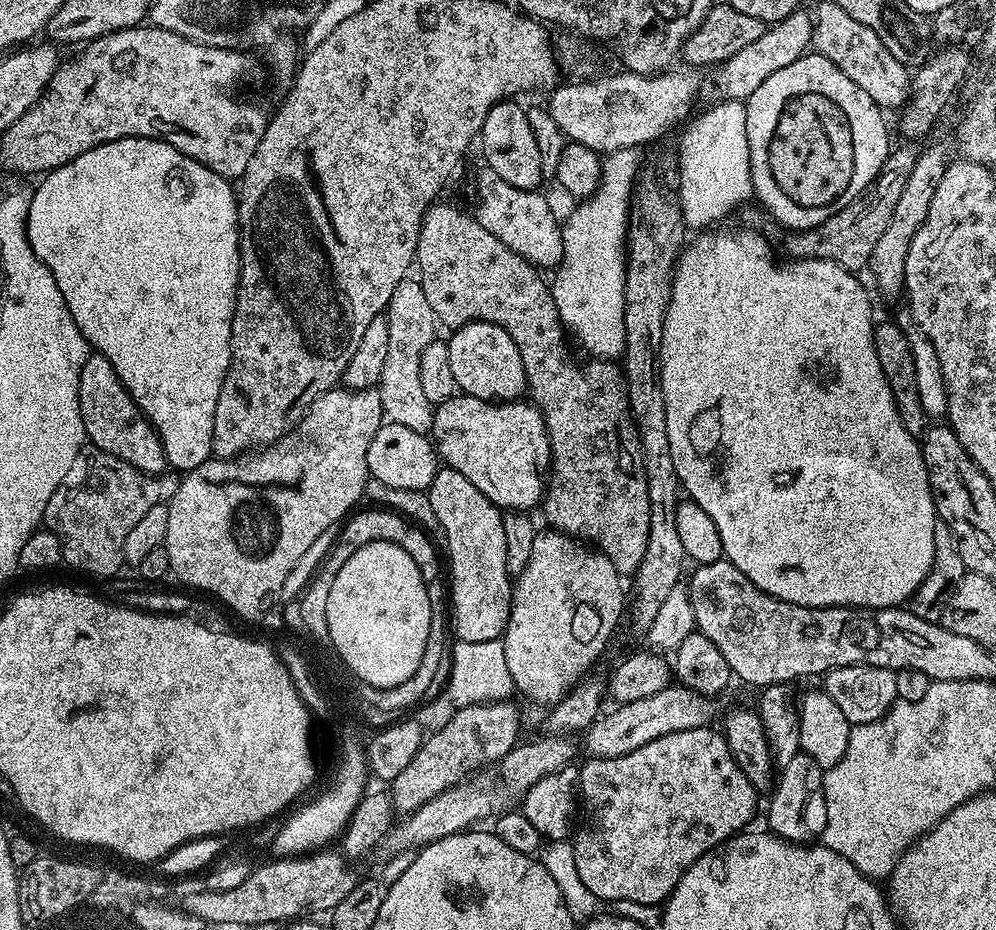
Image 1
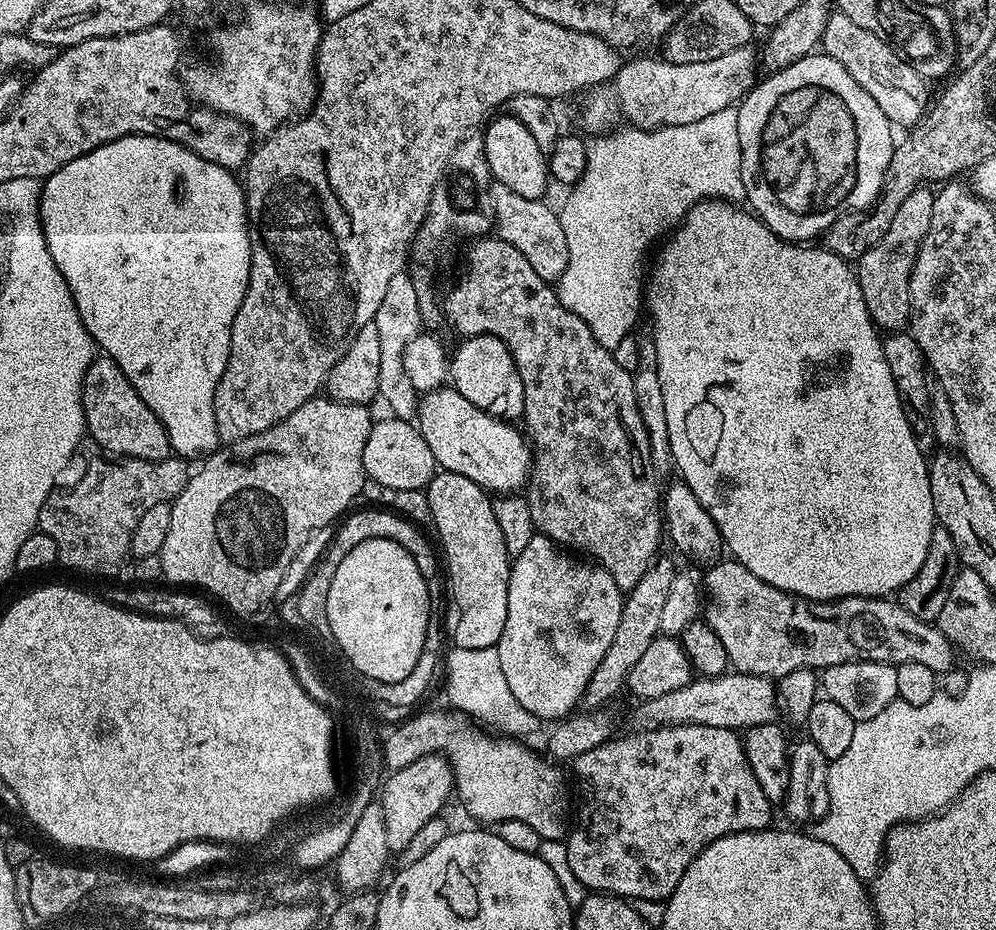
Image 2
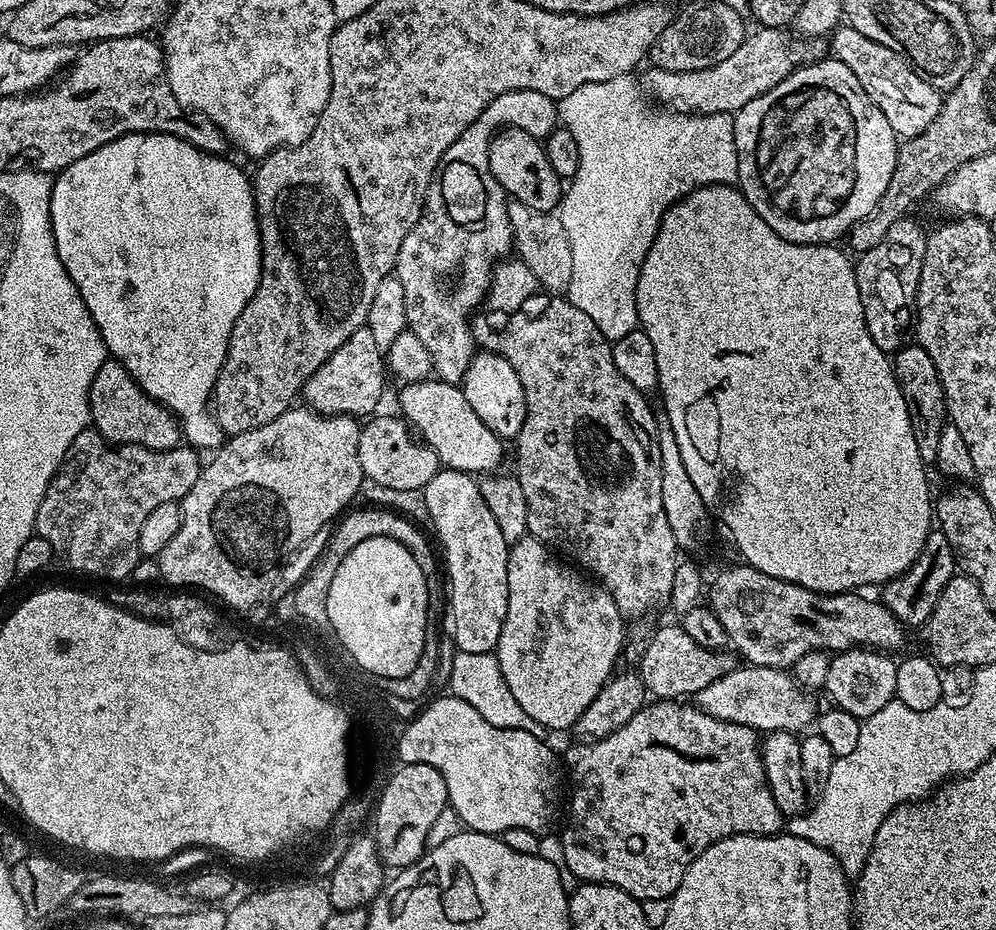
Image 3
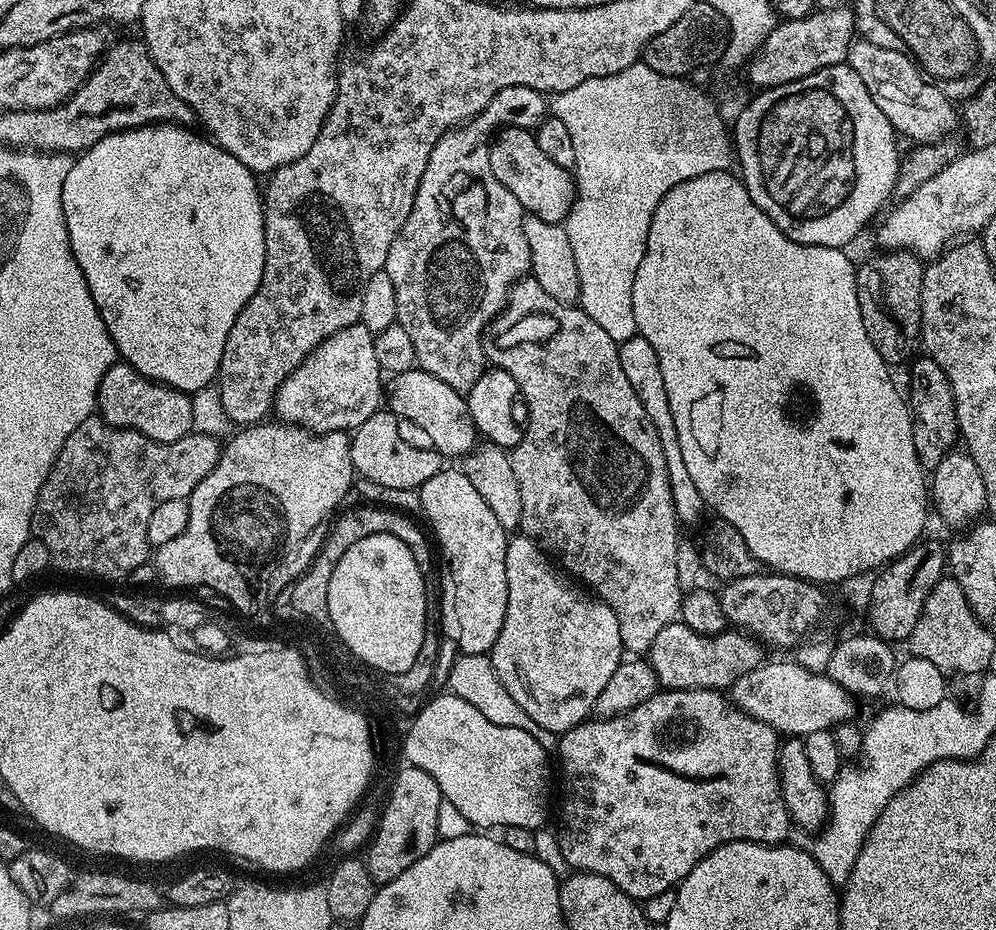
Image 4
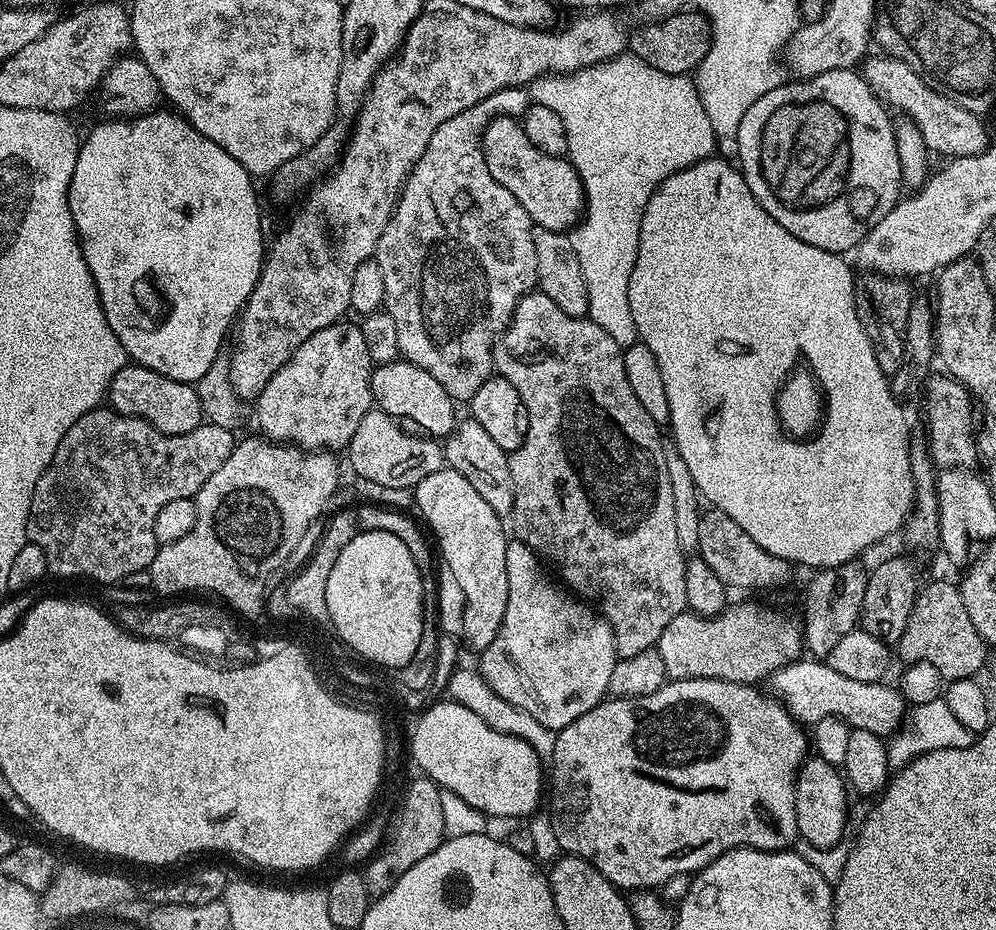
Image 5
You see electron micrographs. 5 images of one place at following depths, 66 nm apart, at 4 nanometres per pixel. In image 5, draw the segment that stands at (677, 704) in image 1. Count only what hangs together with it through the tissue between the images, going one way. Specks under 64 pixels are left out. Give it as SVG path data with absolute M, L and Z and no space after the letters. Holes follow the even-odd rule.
M820 658L795 660L793 664L775 672L770 678L770 684L773 688L771 691L804 726L814 726L822 718L837 716L846 721L851 729L861 728L886 738L895 733L906 720L906 701L895 687L892 689L888 682L875 684L845 678Z

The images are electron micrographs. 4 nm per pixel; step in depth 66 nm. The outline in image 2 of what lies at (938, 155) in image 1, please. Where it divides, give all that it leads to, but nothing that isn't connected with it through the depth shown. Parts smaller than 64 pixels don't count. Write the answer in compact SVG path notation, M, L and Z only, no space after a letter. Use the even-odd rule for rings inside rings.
M921 186L907 195L894 213L886 234L882 234L882 238L878 238L878 242L874 242L858 261L858 279L866 310L877 329L888 334L905 331L912 318L910 274L914 270L920 240L926 238L926 230L930 230L930 214L936 197L936 192L930 189Z

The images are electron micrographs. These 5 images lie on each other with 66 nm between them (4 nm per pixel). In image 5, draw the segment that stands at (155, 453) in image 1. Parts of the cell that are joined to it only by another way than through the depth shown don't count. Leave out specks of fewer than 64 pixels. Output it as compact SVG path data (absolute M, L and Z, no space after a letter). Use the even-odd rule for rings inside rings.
M129 362L114 378L108 387L107 403L112 411L124 416L137 416L154 426L162 434L190 434L205 419L204 407L200 405L199 391L186 382L166 378L141 364Z

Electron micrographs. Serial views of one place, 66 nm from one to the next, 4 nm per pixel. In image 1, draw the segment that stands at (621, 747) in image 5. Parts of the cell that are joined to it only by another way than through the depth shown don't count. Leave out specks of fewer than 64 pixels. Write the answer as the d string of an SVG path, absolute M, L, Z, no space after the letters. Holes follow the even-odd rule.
M715 727L695 728L694 730L682 730L678 734L666 734L662 738L654 738L654 742L646 742L638 750L634 750L625 756L615 756L614 758L585 759L584 765L579 765L580 782L578 785L578 796L582 801L582 823L575 829L572 849L574 850L574 866L578 870L578 878L582 878L582 883L594 894L597 901L615 902L617 900L629 900L639 904L663 905L668 897L678 886L682 874L698 858L702 858L707 852L719 849L721 845L732 839L733 836L745 831L752 820L752 815L756 812L756 799L758 793L755 786L742 774L738 762L734 762L734 754L730 754L730 746L724 741L723 731Z

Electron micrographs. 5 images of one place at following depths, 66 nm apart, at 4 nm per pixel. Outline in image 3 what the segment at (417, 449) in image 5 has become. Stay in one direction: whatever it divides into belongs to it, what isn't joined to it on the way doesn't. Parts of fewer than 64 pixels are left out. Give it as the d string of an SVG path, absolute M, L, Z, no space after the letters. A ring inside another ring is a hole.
M373 415L360 429L358 462L365 477L378 482L378 486L391 486L393 490L424 489L430 478L434 478L434 474L442 467L438 454L434 454L432 448L417 439L399 415L380 415Z

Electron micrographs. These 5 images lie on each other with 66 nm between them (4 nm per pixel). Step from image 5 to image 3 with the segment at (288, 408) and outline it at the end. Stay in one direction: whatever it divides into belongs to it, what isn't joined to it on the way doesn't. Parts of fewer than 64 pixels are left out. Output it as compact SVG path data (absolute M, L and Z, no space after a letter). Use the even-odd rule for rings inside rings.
M367 326L359 328L304 383L303 403L323 416L371 417L384 396L384 374L386 376L385 353L378 342L374 342L374 334L370 334Z

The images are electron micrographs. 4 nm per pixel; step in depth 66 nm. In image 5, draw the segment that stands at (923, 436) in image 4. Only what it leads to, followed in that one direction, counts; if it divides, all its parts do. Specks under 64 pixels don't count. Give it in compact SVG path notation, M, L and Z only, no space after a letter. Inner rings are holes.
M947 374L929 375L926 380L924 412L928 415L928 453L937 469L972 468L978 460L978 416L968 389ZM928 388L928 393L927 392ZM973 412L973 413L972 413Z

